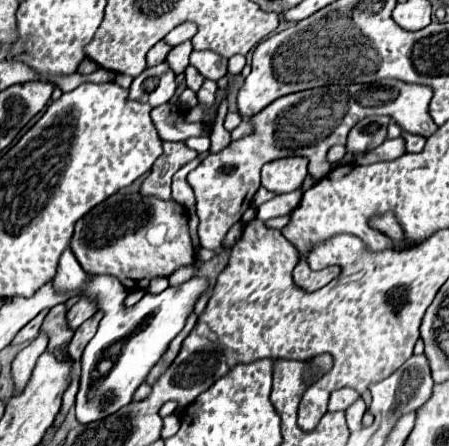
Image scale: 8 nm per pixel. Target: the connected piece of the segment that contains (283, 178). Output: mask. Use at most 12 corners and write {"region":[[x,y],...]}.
{"region":[[276,159],[262,167],[262,187],[272,193],[300,189],[308,159]]}

